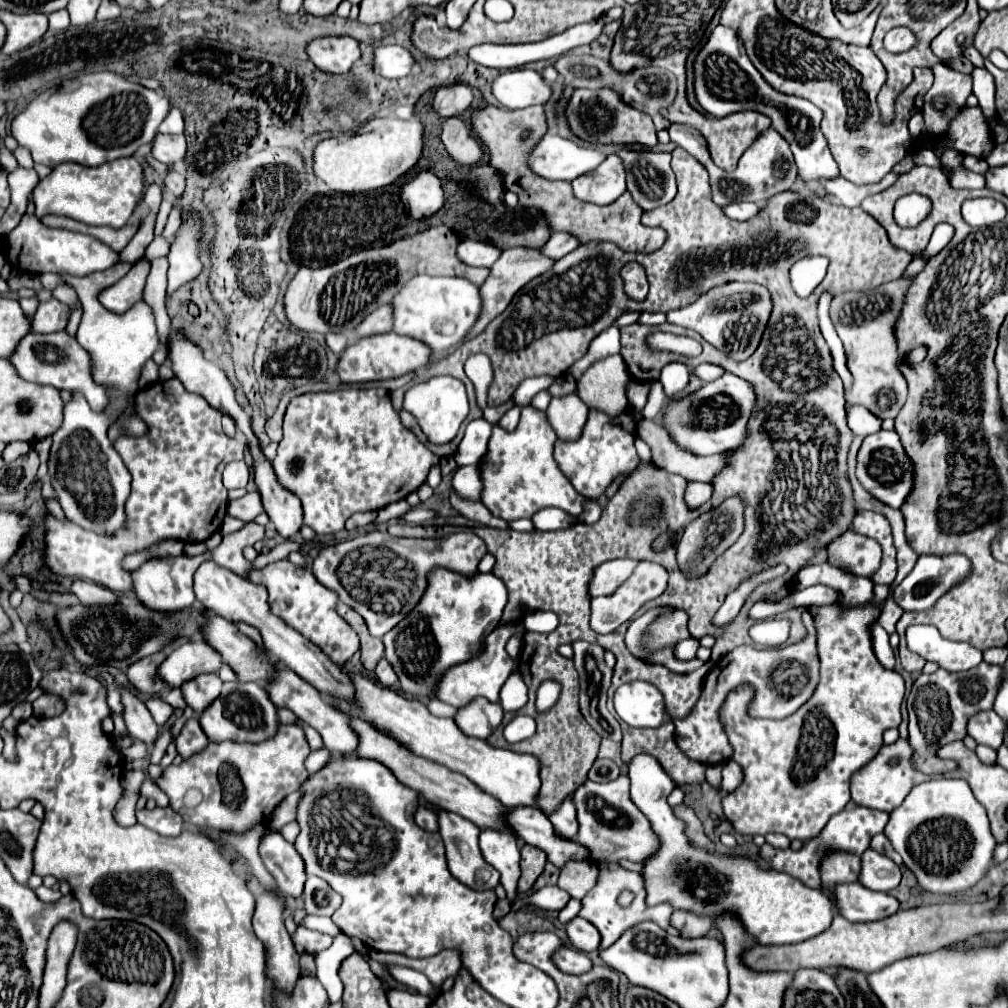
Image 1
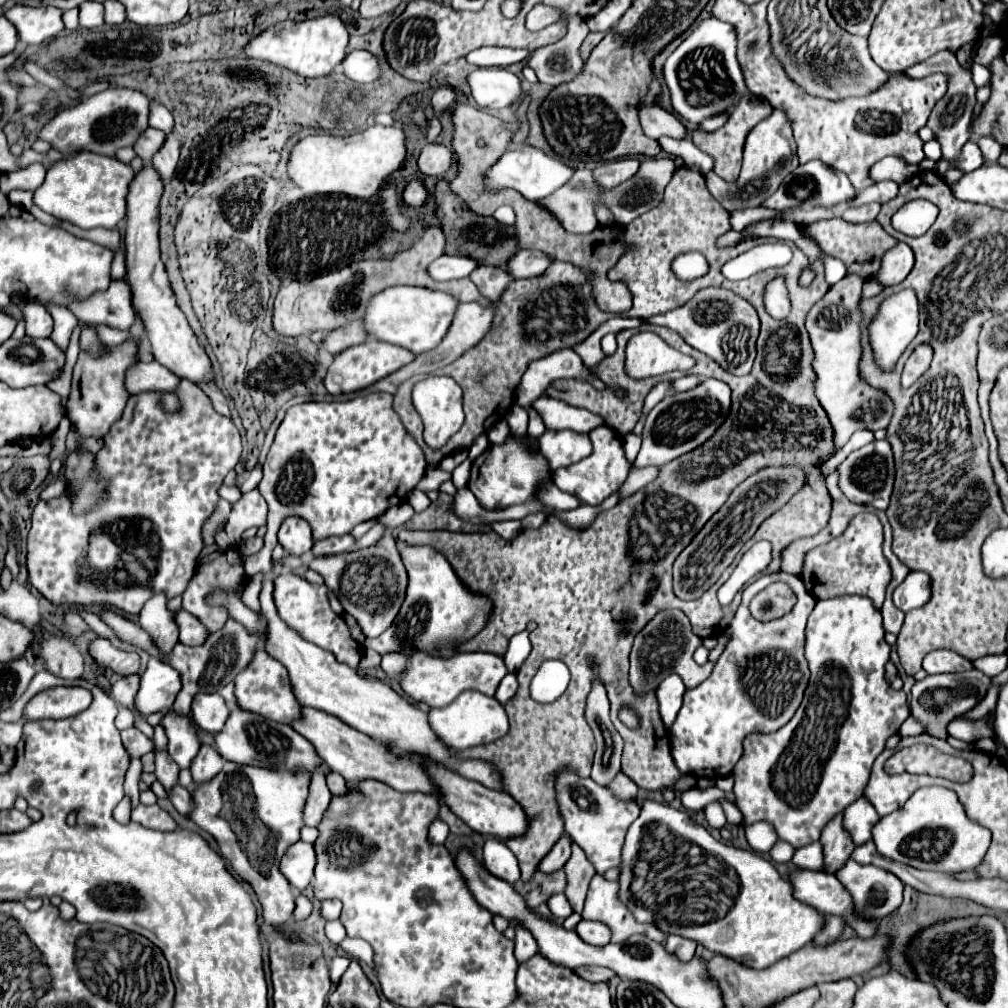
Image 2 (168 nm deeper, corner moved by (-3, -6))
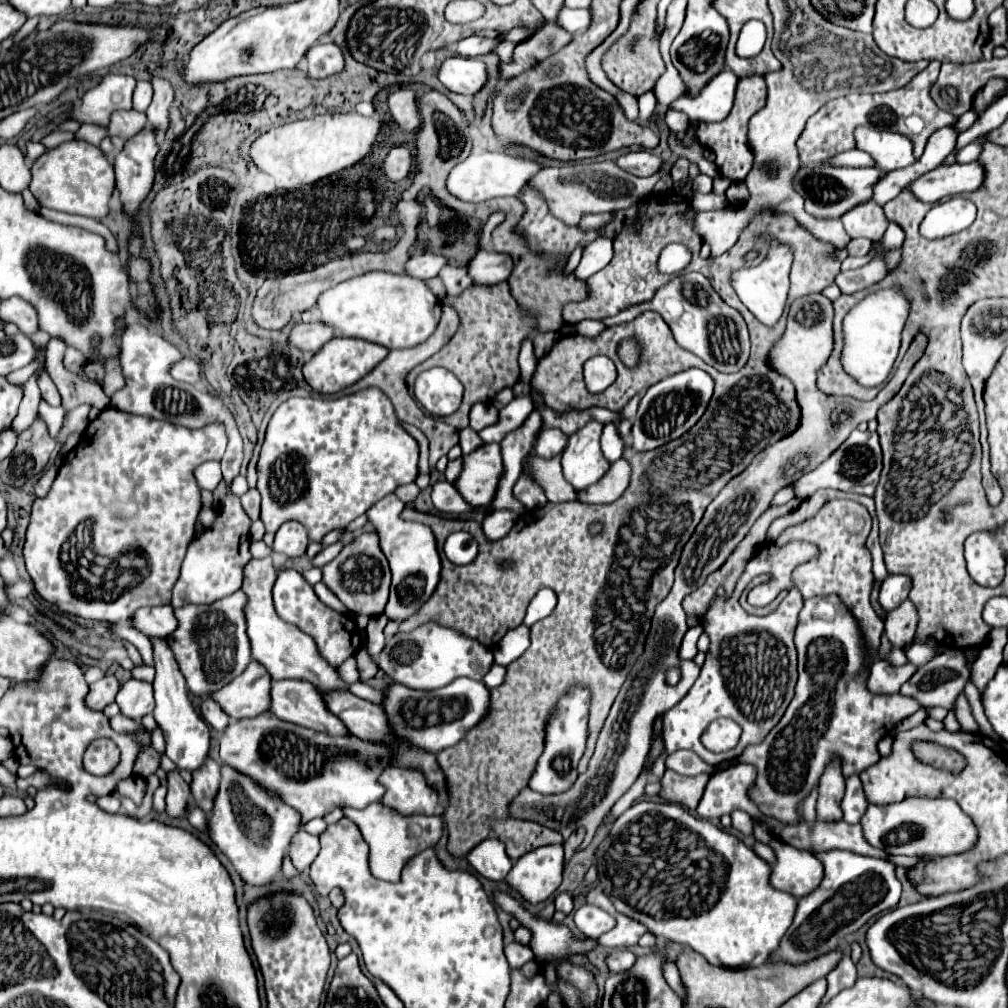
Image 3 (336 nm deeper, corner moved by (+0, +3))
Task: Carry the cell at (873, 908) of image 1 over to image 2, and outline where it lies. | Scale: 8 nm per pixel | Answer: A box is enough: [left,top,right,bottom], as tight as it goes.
[789,869,875,939]

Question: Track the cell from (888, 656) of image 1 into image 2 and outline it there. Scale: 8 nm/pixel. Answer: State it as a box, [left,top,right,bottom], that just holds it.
[885,661,903,689]

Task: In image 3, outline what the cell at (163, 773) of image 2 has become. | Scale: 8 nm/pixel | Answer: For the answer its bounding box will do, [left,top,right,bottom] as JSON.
[166,770,190,816]

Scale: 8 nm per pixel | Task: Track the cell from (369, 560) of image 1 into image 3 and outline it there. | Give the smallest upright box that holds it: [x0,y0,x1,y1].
[322,532,390,616]

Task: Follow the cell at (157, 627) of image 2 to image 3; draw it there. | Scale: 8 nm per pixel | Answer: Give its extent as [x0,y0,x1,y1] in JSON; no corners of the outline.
[150,638,210,770]

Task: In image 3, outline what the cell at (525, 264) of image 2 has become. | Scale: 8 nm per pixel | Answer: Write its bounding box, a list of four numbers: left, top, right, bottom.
[468,250,514,284]

